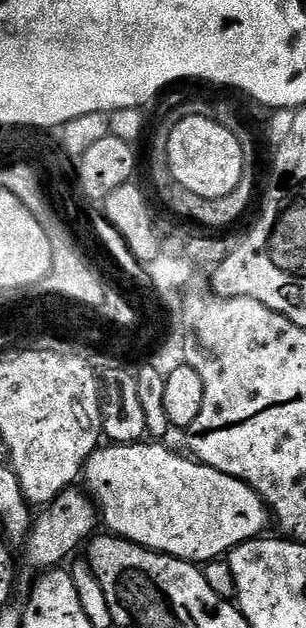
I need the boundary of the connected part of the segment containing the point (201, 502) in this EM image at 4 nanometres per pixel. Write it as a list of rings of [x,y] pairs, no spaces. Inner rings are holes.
[[[162,441],[115,443],[90,454],[84,468],[84,483],[86,479],[85,486],[100,512],[101,522],[107,523],[113,534],[159,555],[171,555],[195,565],[205,565],[212,559],[229,556],[241,543],[257,539],[265,532],[262,530],[266,522],[271,522],[272,516],[264,500],[250,486],[185,454],[177,455],[166,445]]]

